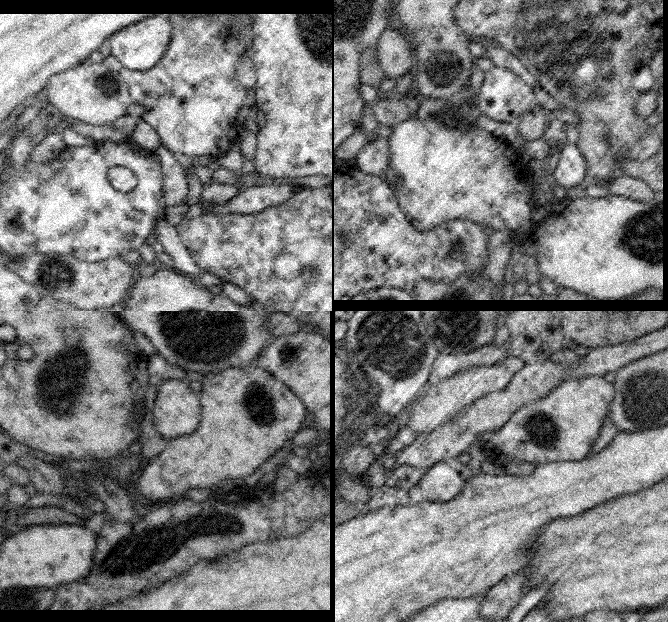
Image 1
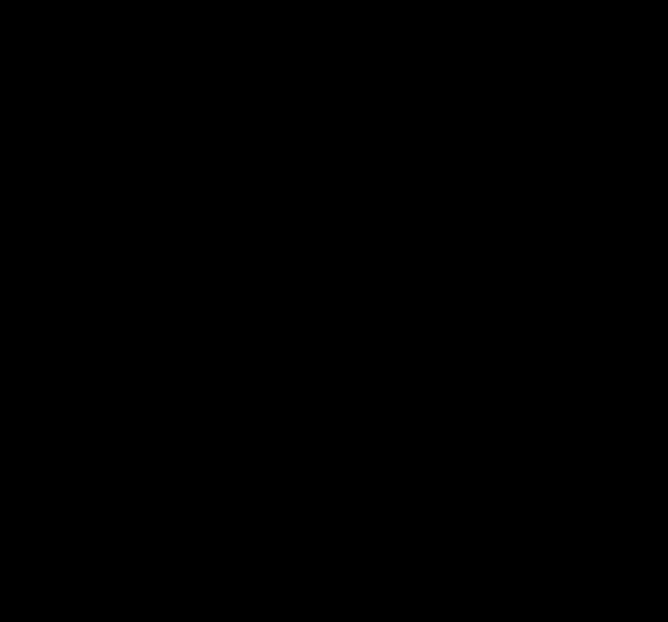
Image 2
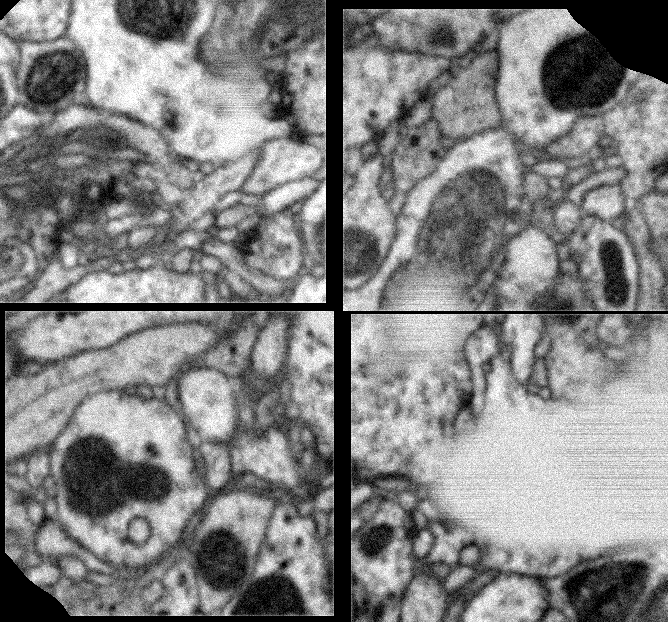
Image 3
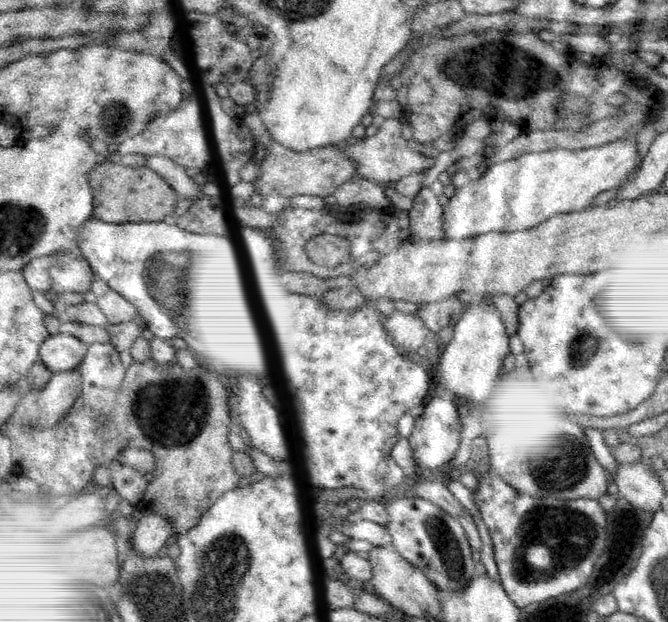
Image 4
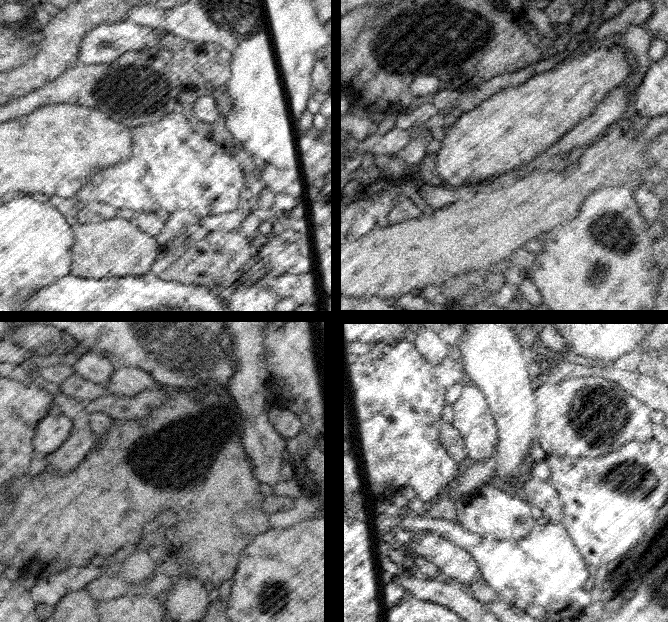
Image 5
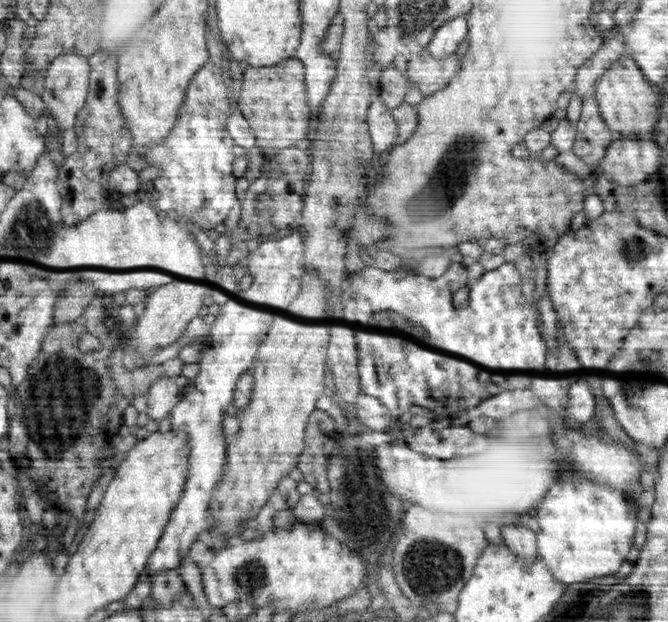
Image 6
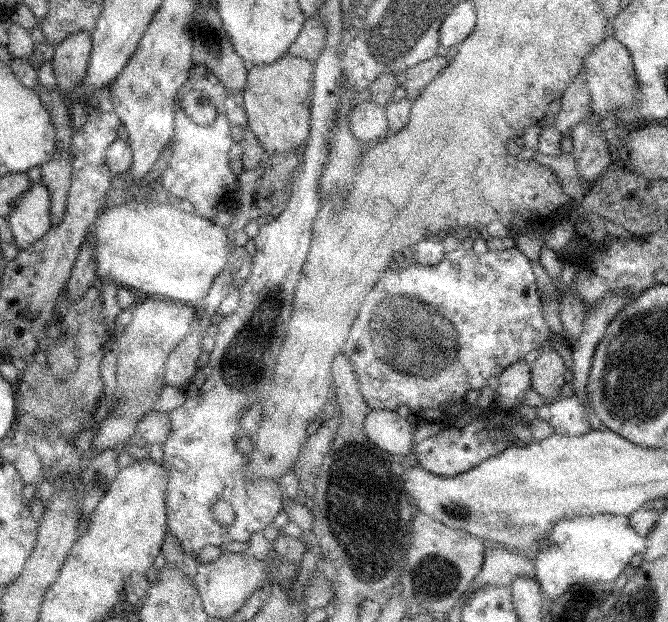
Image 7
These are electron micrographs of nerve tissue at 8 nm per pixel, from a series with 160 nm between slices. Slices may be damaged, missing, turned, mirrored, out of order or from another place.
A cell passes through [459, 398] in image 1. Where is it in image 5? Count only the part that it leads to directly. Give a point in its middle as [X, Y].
[311, 157]

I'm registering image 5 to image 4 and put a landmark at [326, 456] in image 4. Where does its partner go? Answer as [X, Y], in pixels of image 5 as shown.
[377, 457]

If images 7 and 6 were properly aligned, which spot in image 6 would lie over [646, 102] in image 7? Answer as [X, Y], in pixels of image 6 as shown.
[645, 106]

